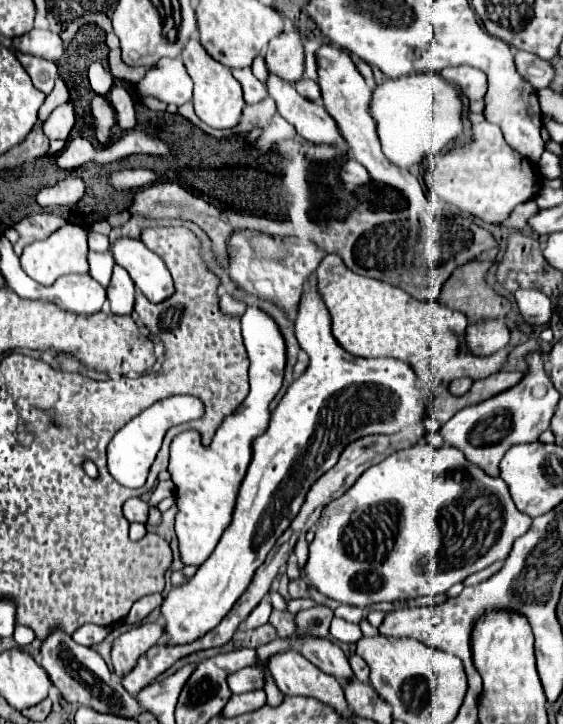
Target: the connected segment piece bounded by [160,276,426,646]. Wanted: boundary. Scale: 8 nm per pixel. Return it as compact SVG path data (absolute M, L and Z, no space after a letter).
M314 276L308 278L308 286L302 294L294 324L296 324L298 344L310 356L310 364L304 370L304 374L288 386L278 406L272 410L268 430L252 442L252 462L240 486L242 490L236 500L232 524L224 530L216 550L198 568L194 578L190 578L180 588L172 588L166 600L162 602L160 616L164 624L164 634L166 634L162 644L166 646L188 644L202 638L230 612L234 602L248 588L256 568L266 560L266 554L270 552L278 536L282 536L282 532L296 518L310 486L320 478L320 474L324 474L338 462L338 456L348 442L368 436L368 434L394 434L410 424L416 424L418 420L424 420L426 416L424 394L416 386L414 370L406 362L400 362L394 358L364 360L364 358L356 358L348 354L346 350L338 346L330 330L328 310L324 308L324 302L320 294L316 292Z

